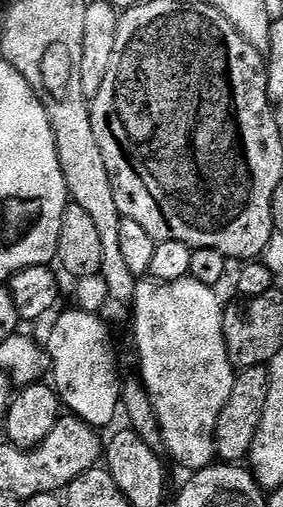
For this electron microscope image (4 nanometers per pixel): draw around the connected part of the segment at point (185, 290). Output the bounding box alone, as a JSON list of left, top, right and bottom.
[132,277,236,473]

